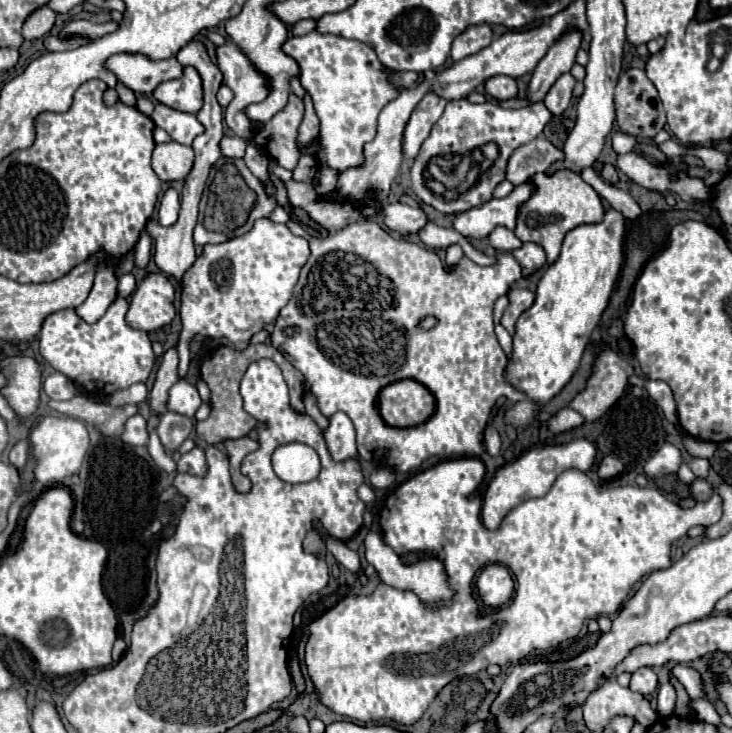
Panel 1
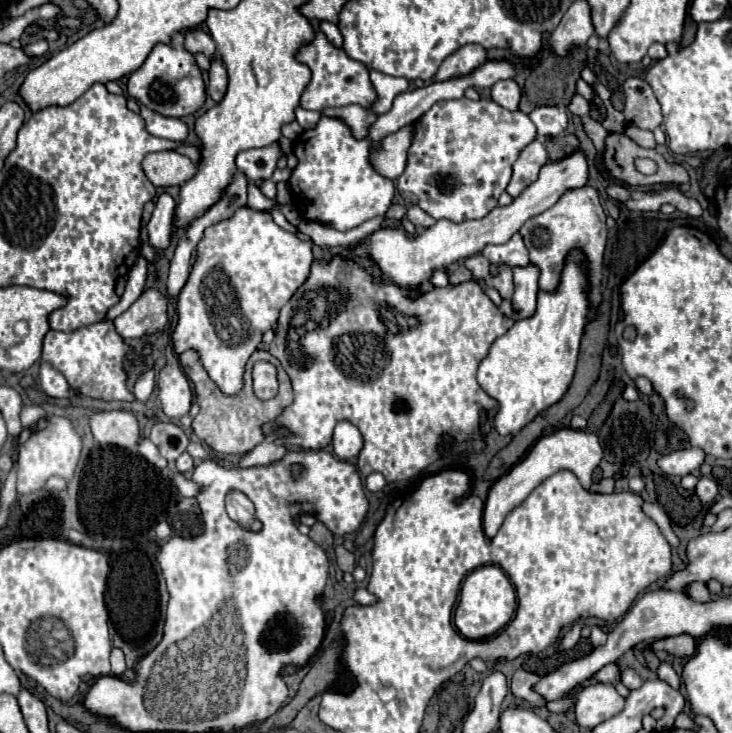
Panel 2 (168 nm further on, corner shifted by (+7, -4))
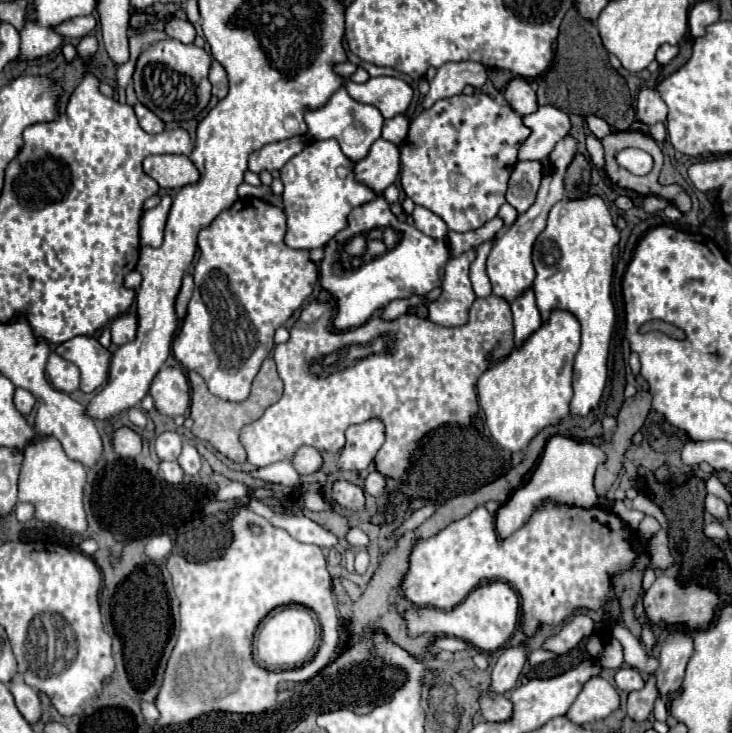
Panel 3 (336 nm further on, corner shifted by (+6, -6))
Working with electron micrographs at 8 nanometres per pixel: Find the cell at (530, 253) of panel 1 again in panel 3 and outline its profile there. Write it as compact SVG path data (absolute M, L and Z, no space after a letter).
M532 289L520 295L520 299L516 299L510 307L514 313L514 347L520 347L542 325Z

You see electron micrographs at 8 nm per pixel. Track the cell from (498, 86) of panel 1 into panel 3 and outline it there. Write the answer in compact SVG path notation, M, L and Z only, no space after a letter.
M514 77L506 85L504 99L520 115L530 115L530 113L534 113L538 109L536 91L532 89L532 85L526 79L520 79L520 77Z

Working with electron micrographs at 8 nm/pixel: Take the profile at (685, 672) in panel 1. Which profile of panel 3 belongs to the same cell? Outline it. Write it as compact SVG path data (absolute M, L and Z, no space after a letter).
M616 623L612 627L612 637L618 639L622 643L622 651L624 651L624 661L628 667L634 667L638 671L644 673L652 673L658 669L658 661L654 657L648 657L642 643L620 623Z

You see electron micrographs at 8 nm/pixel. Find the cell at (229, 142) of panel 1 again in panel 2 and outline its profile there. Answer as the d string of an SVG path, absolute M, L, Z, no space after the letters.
M273 143L269 147L263 149L249 149L249 151L241 151L235 157L235 165L237 169L243 169L243 173L247 173L247 177L253 179L269 179L277 167L277 159L283 153L279 151L279 145Z

